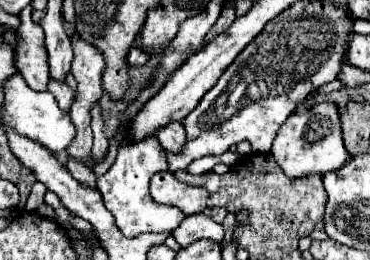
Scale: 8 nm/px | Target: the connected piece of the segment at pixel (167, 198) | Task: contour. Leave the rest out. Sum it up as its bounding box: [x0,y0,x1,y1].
[150,173,208,215]

